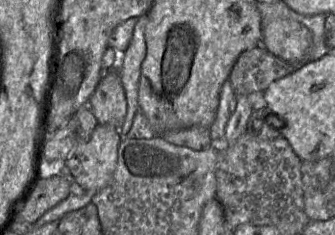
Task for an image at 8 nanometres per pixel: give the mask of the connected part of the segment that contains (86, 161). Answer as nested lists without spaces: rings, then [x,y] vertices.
[[[98,124],[87,141],[78,141],[66,158],[66,165],[70,170],[73,180],[84,190],[85,194],[96,194],[106,187],[111,181],[117,165],[118,148],[121,142],[120,128],[110,124]]]

